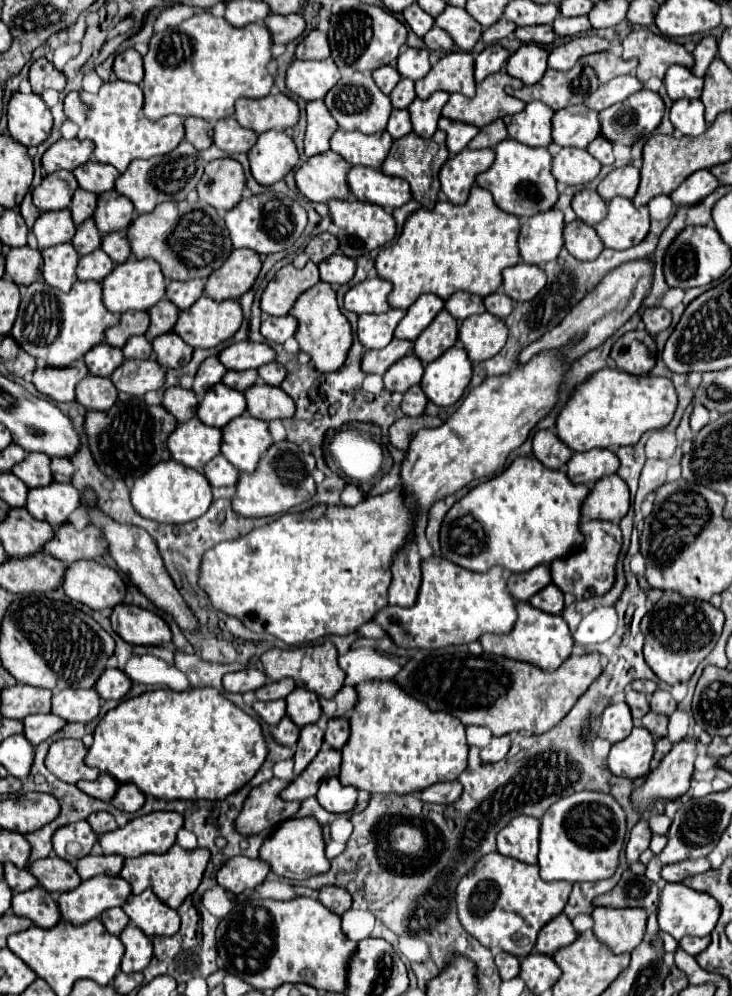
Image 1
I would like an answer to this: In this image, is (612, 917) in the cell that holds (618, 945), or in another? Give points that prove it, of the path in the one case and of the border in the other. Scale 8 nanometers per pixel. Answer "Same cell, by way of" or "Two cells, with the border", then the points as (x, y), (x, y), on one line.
Same cell, by way of (617, 938)

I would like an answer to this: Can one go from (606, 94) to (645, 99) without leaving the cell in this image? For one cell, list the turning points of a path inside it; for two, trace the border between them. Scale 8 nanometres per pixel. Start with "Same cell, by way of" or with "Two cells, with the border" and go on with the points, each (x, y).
Two cells, with the border (599, 113), (612, 106), (612, 104), (623, 102), (632, 94), (638, 93), (643, 87)

